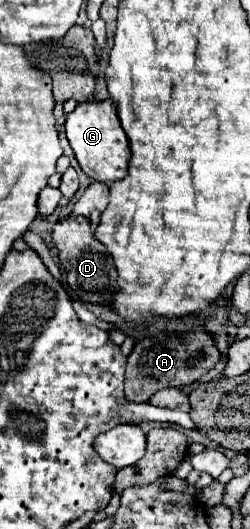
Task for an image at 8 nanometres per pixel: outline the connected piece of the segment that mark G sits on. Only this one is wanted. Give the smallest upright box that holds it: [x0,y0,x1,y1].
[66,98,130,184]

